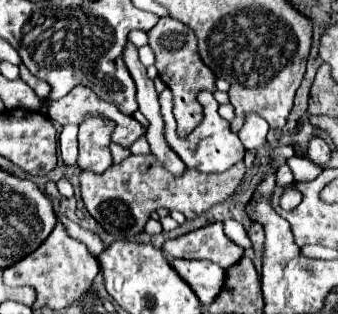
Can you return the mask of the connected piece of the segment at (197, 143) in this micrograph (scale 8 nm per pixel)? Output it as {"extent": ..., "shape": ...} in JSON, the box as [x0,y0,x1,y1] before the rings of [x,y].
{"extent":[160,89,246,173],"shape":[[[164,89],[160,93],[160,107],[162,107],[162,117],[164,117],[164,137],[166,137],[168,145],[176,151],[176,155],[184,161],[184,165],[188,169],[196,169],[200,173],[228,171],[234,163],[242,161],[246,149],[244,149],[242,141],[238,139],[238,135],[230,131],[230,123],[224,121],[218,115],[218,101],[214,99],[214,95],[210,91],[200,91],[198,93],[198,103],[204,109],[204,119],[202,119],[202,123],[190,135],[180,139],[178,133],[176,133],[176,121],[174,121],[174,113],[172,113],[172,91]]]}

